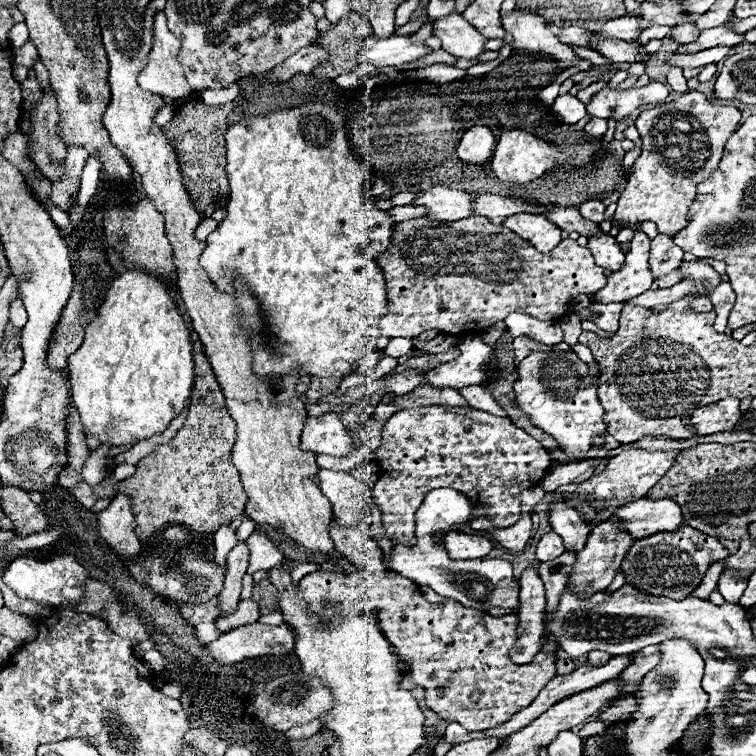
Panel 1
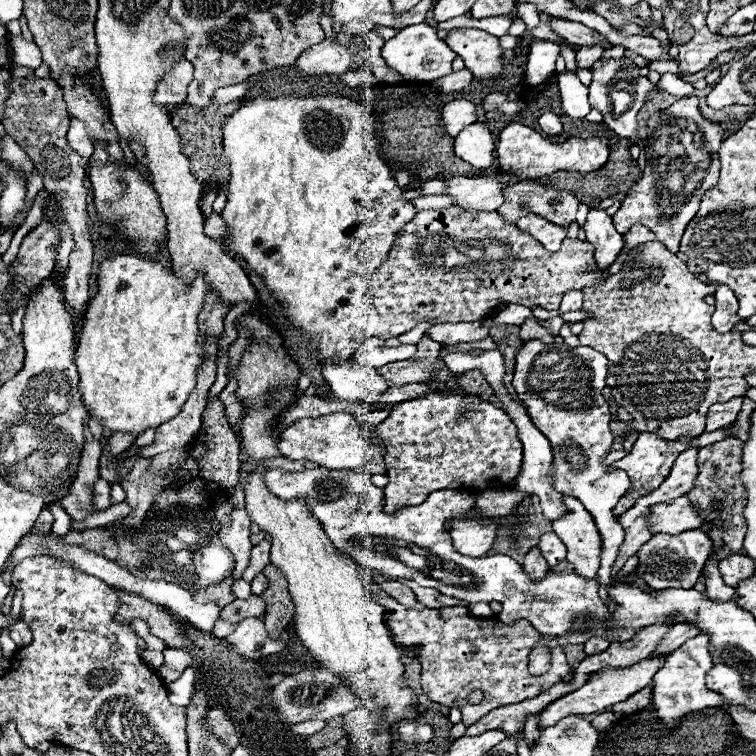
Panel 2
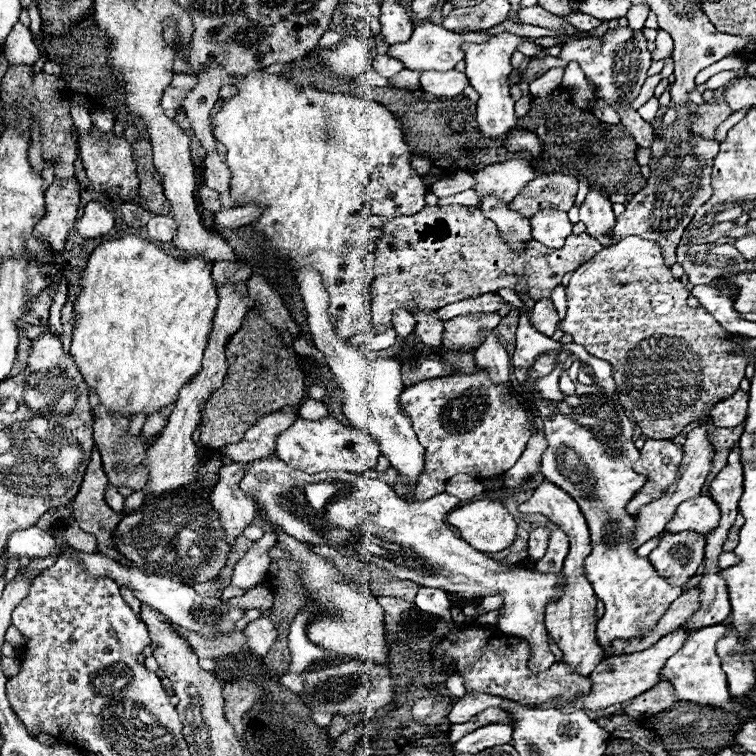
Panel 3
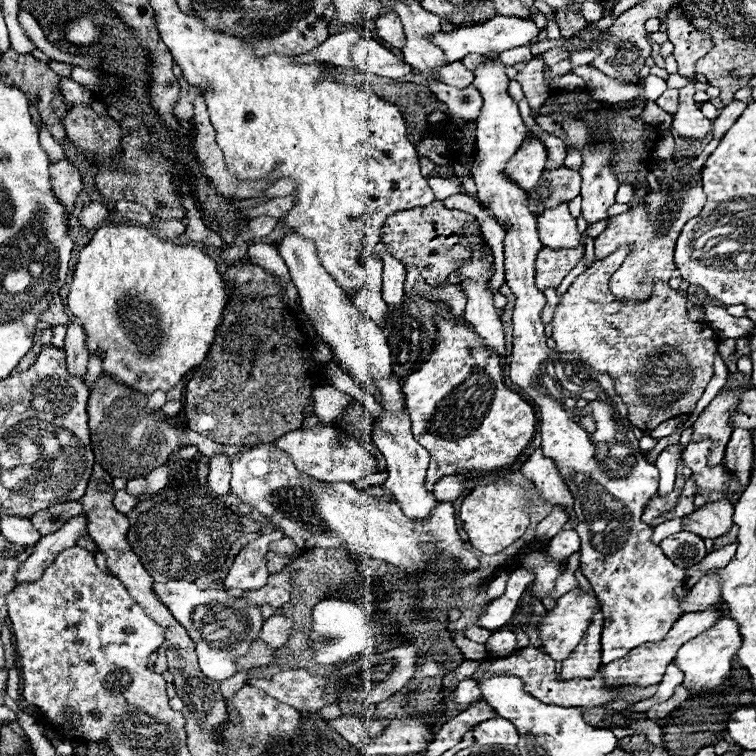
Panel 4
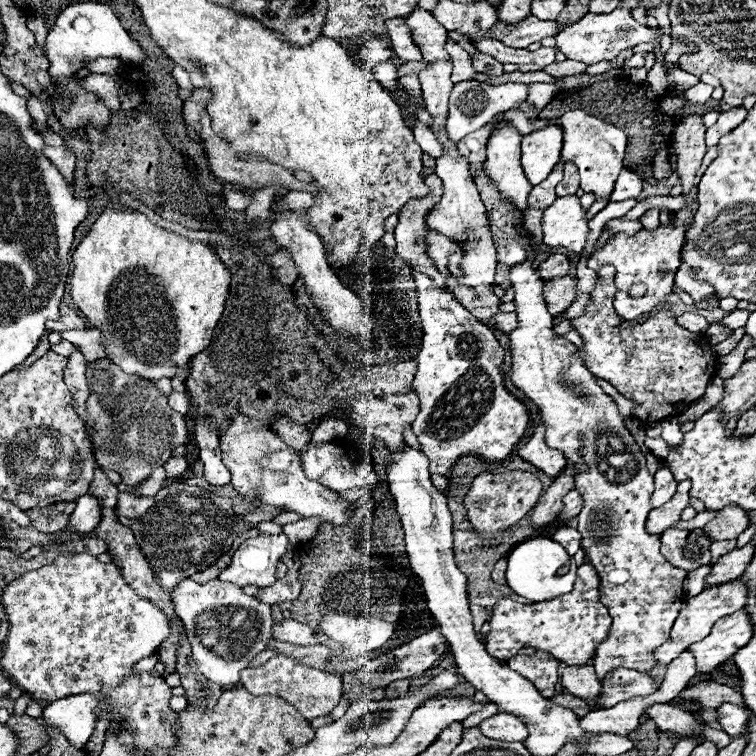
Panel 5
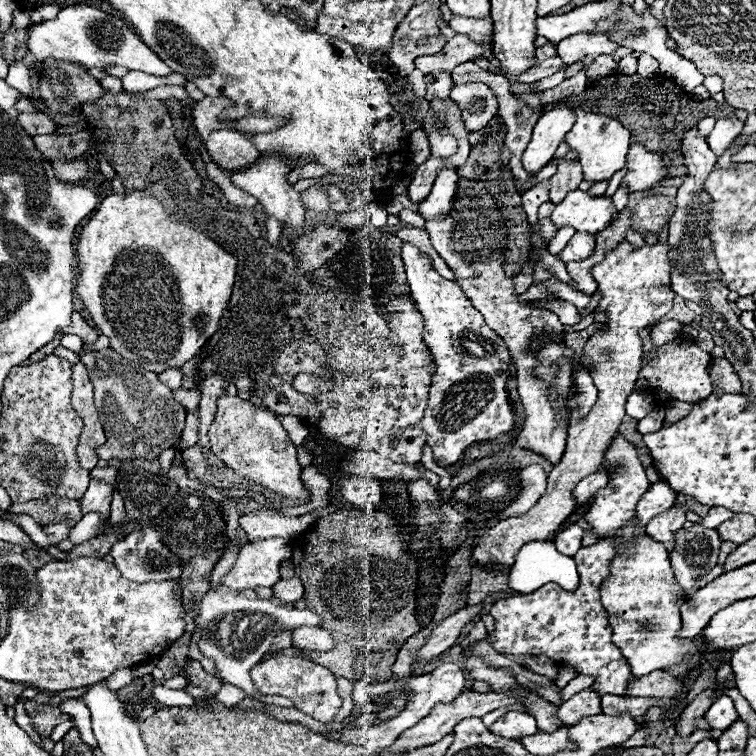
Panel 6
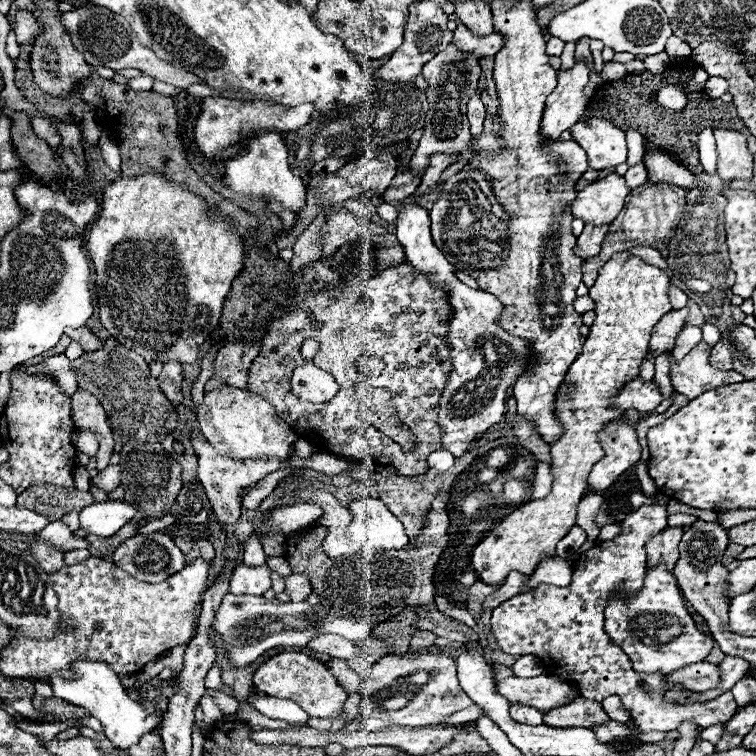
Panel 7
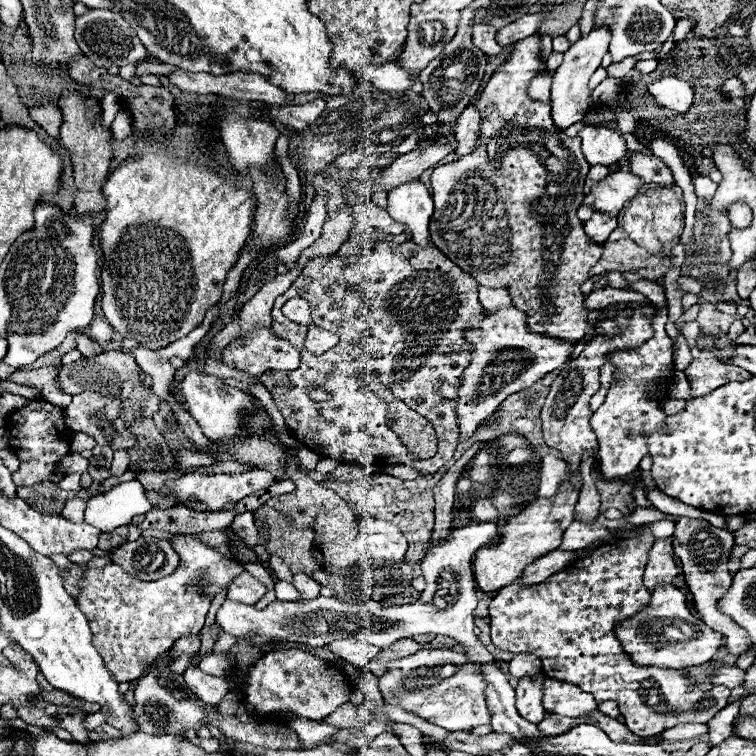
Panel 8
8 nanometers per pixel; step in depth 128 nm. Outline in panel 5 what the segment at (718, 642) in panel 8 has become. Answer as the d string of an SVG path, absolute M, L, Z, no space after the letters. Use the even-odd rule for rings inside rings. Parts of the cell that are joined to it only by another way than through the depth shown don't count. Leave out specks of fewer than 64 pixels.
M530 250L528 256L526 256L526 260L524 260L522 264L516 264L516 266L510 268L510 282L512 282L512 288L514 288L514 292L516 292L514 304L516 304L516 316L518 316L518 326L510 332L510 354L512 354L510 378L512 378L514 386L520 388L520 390L538 406L538 410L540 410L540 414L542 414L542 424L544 424L544 428L546 428L546 434L544 434L544 436L546 436L546 444L548 444L550 448L560 450L560 452L566 456L568 462L572 462L572 464L578 462L578 464L586 464L586 466L588 466L586 472L578 472L578 474L576 474L576 490L582 494L582 500L584 500L582 512L578 514L578 532L582 534L582 550L586 552L586 560L588 560L588 562L594 566L594 570L598 572L598 578L600 578L600 586L598 586L598 588L600 588L600 598L602 598L604 606L608 608L608 612L610 612L610 616L612 616L610 632L608 632L608 636L600 642L600 646L596 648L596 658L594 658L596 676L602 680L606 672L610 672L612 668L618 668L618 666L622 666L622 668L632 668L632 670L638 670L638 672L648 672L648 670L652 670L652 668L656 666L654 656L652 656L652 650L656 650L658 646L662 646L662 644L670 638L670 628L672 628L674 620L678 618L678 612L682 610L682 604L684 604L684 600L686 600L686 598L682 598L682 596L684 596L684 592L682 592L682 582L684 582L684 578L686 578L688 572L686 572L686 570L678 570L676 566L672 566L672 564L660 554L660 536L652 536L650 532L644 530L646 516L648 516L648 512L652 510L650 498L652 498L652 492L654 492L654 476L648 472L644 454L640 452L638 444L634 442L634 438L630 436L628 428L624 426L624 416L618 412L618 406L616 406L614 398L608 396L608 394L596 384L596 378L588 372L588 368L586 368L580 360L574 358L574 346L572 346L568 340L564 340L562 336L556 336L556 334L552 332L554 318L546 312L546 302L544 302L544 298L542 298L544 282L542 282L542 280L538 278L538 274L534 272L534 266L532 266L534 258L536 258L536 252Z

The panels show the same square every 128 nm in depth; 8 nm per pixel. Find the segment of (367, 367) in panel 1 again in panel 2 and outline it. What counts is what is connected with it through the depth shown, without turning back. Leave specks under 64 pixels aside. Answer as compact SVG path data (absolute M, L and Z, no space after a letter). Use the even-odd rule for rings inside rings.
M362 344L352 360L360 366L370 366L370 368L382 368L384 364L390 362L400 362L400 360L410 360L416 354L416 346L402 344L398 348L386 348L386 346L372 346L372 344Z

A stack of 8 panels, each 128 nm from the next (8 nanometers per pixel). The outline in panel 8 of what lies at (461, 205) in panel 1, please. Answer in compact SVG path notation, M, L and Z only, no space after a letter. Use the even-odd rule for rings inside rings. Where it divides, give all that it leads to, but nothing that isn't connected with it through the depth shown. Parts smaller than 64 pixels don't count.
M596 28L586 38L580 38L576 44L572 44L564 52L564 62L558 70L552 74L552 120L560 130L566 130L568 126L582 120L584 110L592 104L588 82L592 72L600 66L602 56L608 52L610 42L610 30L608 28Z

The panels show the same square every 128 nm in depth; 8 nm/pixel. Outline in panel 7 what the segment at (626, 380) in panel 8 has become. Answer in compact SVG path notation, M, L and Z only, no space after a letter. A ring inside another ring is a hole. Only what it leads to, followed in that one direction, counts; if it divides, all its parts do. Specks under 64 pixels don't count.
M626 418L618 422L610 422L604 432L600 432L600 442L604 446L606 456L594 464L588 474L588 490L602 492L612 486L628 468L632 468L640 460L642 446L636 438L634 426L626 422Z

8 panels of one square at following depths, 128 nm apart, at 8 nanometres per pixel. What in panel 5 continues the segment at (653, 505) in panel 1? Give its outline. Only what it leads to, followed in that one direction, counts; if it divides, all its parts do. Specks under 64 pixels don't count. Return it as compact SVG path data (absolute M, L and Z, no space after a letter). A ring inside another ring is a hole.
M726 506L724 510L716 512L716 516L702 528L702 532L708 534L712 540L732 540L738 538L746 528L746 512L736 506Z

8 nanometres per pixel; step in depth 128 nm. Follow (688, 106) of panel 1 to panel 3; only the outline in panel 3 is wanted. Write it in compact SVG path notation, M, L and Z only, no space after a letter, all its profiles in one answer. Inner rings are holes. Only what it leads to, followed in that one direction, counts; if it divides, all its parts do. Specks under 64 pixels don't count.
M680 120L658 134L650 146L650 178L646 186L626 202L626 212L616 218L612 238L620 240L628 234L652 238L664 250L666 266L676 264L676 248L682 232L690 224L696 210L712 196L712 166L718 150L718 140L692 134L690 122Z

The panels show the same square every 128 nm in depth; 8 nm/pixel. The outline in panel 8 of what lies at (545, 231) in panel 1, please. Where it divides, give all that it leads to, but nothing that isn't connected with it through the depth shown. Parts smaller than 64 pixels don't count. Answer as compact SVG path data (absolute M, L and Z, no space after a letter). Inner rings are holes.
M612 172L606 178L602 178L592 190L584 196L582 204L590 204L596 212L618 216L618 212L624 208L624 204L638 194L638 188L644 182L640 182L638 176L630 172Z

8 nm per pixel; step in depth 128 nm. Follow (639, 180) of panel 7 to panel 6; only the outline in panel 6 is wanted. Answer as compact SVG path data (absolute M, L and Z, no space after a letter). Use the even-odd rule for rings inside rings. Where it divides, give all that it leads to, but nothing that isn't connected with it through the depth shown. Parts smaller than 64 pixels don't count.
M620 186L620 188L616 190L616 194L612 196L612 206L614 206L614 210L622 212L622 210L626 208L626 204L628 204L628 194L626 194L626 188Z

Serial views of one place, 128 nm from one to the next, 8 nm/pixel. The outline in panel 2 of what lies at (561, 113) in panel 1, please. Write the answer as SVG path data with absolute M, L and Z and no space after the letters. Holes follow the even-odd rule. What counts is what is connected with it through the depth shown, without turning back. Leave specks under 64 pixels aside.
M570 72L558 74L558 88L560 88L562 110L566 116L578 120L592 110L588 104L588 88L580 84L576 74Z

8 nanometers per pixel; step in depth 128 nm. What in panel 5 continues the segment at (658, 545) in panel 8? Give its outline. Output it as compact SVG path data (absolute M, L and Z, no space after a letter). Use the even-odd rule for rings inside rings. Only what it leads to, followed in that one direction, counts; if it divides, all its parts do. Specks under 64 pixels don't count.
M685 480L680 482L677 486L676 494L664 504L664 506L658 506L654 508L650 514L648 514L648 520L646 520L646 530L650 534L662 534L668 526L672 526L674 522L680 520L680 514L684 510L684 506L688 506L690 495L689 490L691 482Z

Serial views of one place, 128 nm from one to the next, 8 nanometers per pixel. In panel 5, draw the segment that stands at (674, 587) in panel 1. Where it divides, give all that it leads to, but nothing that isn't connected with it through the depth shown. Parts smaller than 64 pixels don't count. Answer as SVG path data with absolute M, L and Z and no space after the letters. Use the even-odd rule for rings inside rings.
M666 530L662 534L662 554L688 572L710 564L710 538L686 530Z

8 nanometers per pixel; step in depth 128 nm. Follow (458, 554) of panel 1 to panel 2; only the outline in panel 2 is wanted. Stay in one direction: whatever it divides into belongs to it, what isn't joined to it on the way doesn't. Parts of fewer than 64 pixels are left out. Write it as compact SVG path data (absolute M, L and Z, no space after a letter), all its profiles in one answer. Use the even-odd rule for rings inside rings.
M464 518L464 520L452 520L450 536L454 550L464 556L484 556L494 540L496 540L496 524L490 520L478 520L478 518Z

